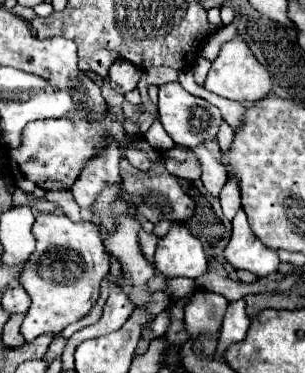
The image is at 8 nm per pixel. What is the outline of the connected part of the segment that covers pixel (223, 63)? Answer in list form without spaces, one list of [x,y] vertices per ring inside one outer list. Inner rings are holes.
[[[237,34],[233,40],[229,40],[229,42],[225,42],[221,46],[221,52],[213,60],[211,70],[209,70],[203,86],[207,90],[223,96],[223,98],[245,102],[245,104],[253,104],[253,102],[265,98],[271,92],[271,78],[269,78],[267,68],[263,64],[259,64],[255,54],[249,50],[247,42]]]

